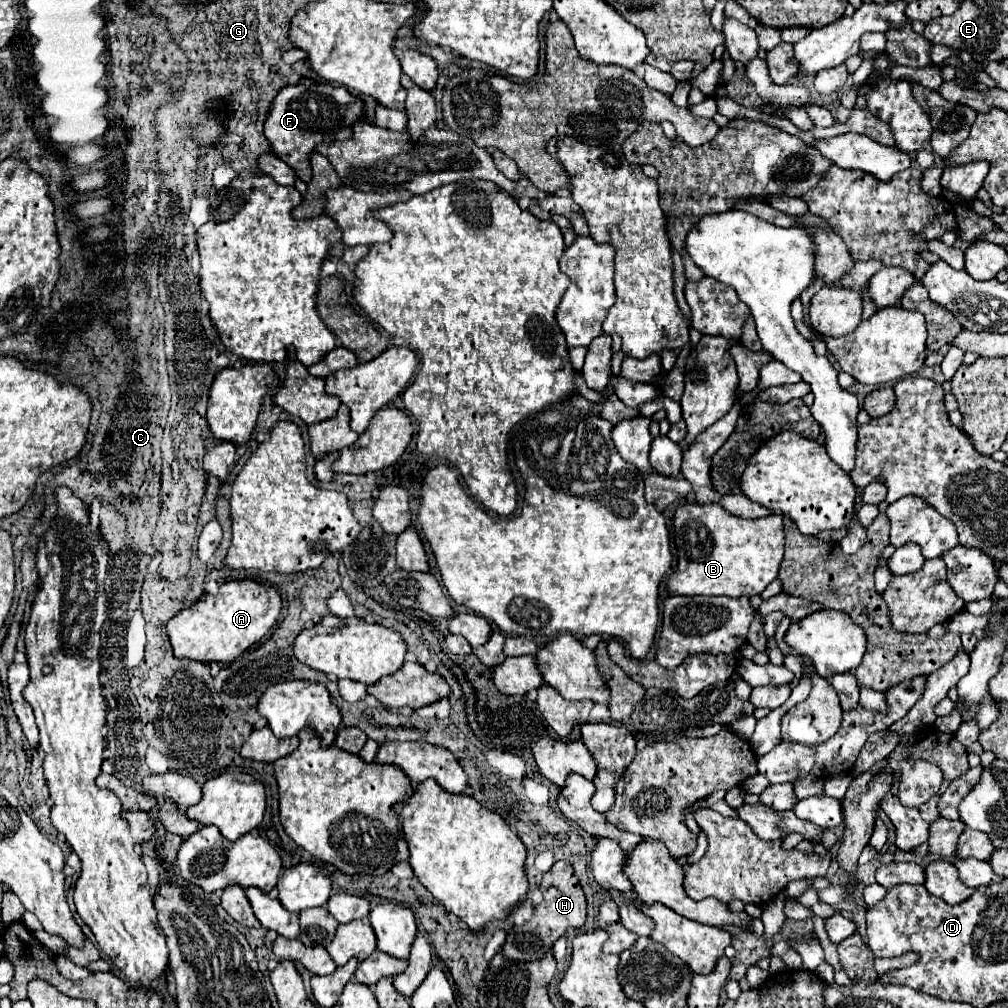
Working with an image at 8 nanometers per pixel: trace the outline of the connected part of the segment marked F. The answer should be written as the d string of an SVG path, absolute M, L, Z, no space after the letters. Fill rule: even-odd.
M329 84L285 86L271 104L271 110L265 120L265 136L273 152L283 162L287 162L303 182L309 182L311 166L307 158L315 150L317 142L347 140L351 136L351 126L357 122L361 114L363 114L363 102L357 96L351 96L349 90L345 88Z

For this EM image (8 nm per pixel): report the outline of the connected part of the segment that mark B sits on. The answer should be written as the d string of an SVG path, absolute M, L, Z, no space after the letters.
M683 504L673 516L673 542L677 566L667 578L671 594L709 594L709 596L757 596L775 578L783 560L785 534L783 516L743 520L729 516L719 504Z

